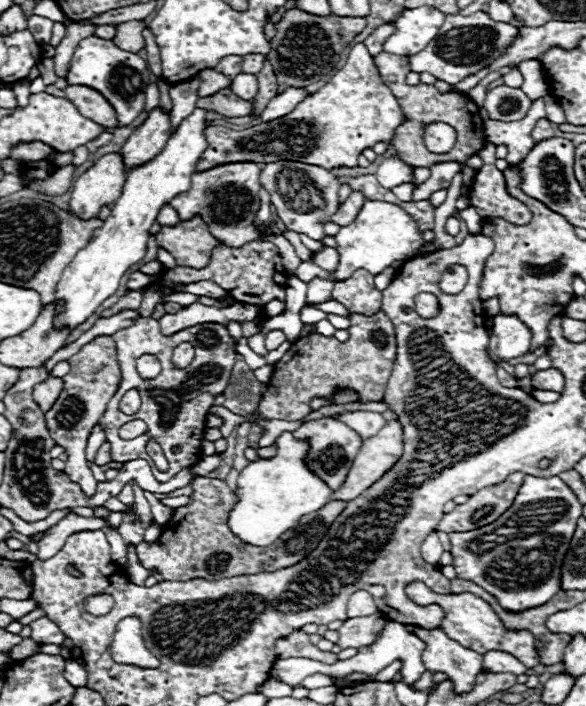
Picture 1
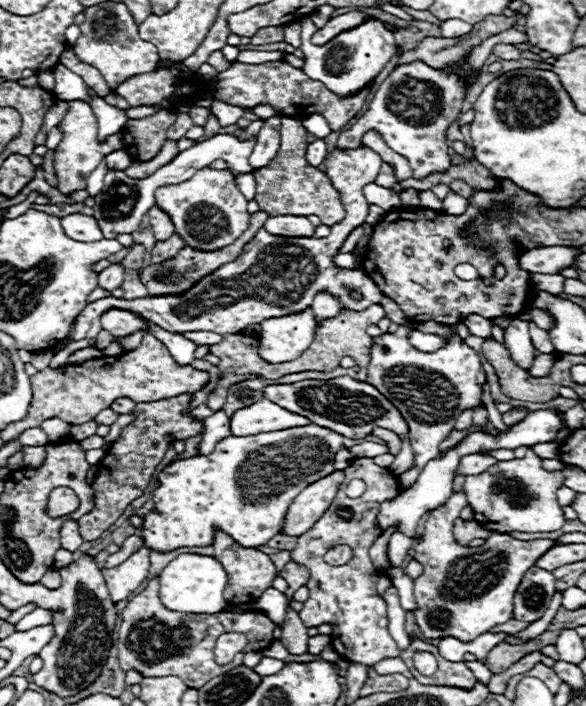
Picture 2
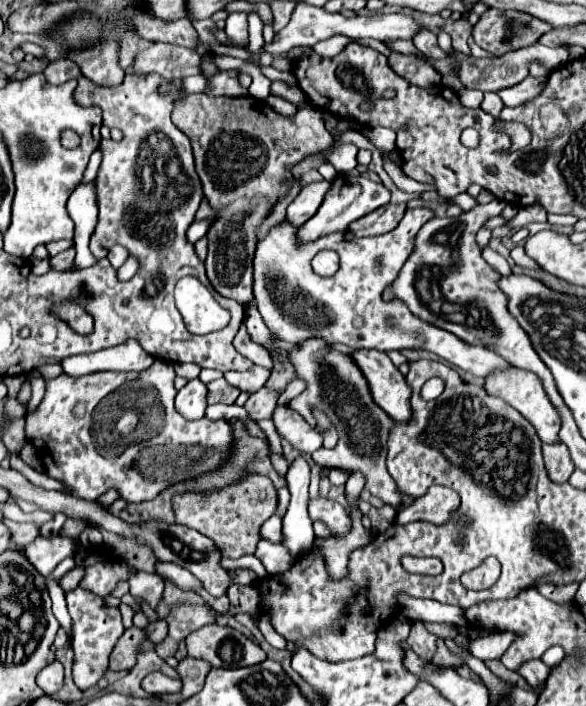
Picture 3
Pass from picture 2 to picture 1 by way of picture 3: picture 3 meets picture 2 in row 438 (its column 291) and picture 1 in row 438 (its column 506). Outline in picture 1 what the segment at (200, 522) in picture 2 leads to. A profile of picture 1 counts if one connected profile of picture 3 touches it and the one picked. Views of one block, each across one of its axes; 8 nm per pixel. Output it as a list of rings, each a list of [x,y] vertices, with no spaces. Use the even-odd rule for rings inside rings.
[[[346,412],[338,420],[352,426],[352,430],[356,430],[362,440],[376,436],[386,424],[384,416],[378,414],[378,412]]]

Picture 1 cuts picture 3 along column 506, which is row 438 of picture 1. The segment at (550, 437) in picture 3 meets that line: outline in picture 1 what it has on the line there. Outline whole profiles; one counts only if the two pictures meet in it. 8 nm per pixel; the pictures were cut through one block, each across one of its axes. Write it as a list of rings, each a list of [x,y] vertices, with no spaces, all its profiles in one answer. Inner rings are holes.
[[[390,420],[376,436],[368,438],[368,440],[362,444],[362,448],[360,448],[356,460],[352,462],[352,468],[350,468],[350,472],[348,472],[344,484],[332,494],[332,500],[350,502],[350,500],[358,498],[364,490],[368,490],[376,480],[380,480],[380,478],[400,460],[400,456],[404,454],[404,440],[402,440],[402,434],[404,434],[402,424],[400,424],[398,420]]]

